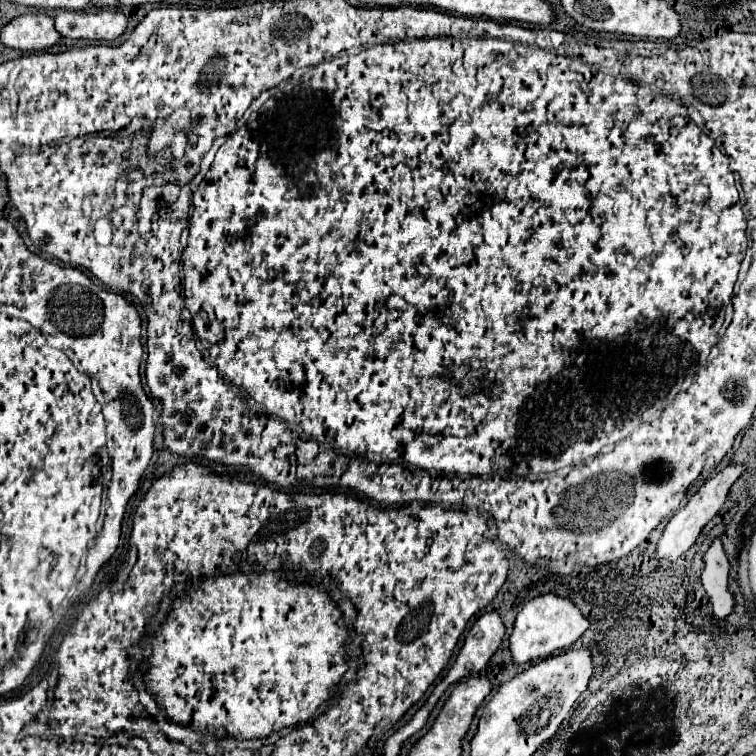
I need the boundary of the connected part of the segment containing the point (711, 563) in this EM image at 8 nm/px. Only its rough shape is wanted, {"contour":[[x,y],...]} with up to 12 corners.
{"contour":[[719,539],[705,555],[701,583],[713,615],[735,613],[729,591],[729,559]]}

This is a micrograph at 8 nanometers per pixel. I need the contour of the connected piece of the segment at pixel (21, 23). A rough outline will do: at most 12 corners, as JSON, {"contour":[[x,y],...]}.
{"contour":[[21,15],[1,29],[1,41],[23,53],[61,43],[53,17]]}

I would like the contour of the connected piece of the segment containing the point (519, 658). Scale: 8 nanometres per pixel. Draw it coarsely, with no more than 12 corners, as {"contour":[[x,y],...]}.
{"contour":[[555,593],[531,599],[511,633],[525,665],[571,647],[589,627]]}

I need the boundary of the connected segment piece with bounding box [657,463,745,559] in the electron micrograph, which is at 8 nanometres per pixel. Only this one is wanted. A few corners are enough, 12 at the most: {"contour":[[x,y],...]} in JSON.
{"contour":[[731,463],[669,519],[657,557],[677,559],[721,511],[745,465]]}

